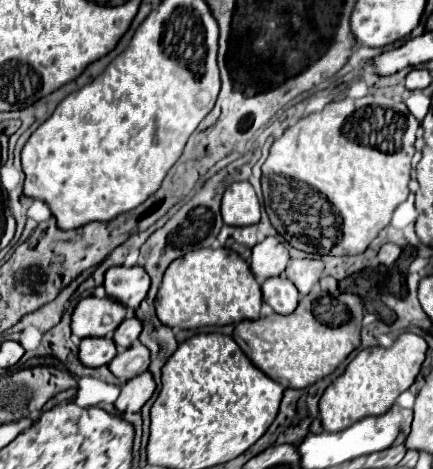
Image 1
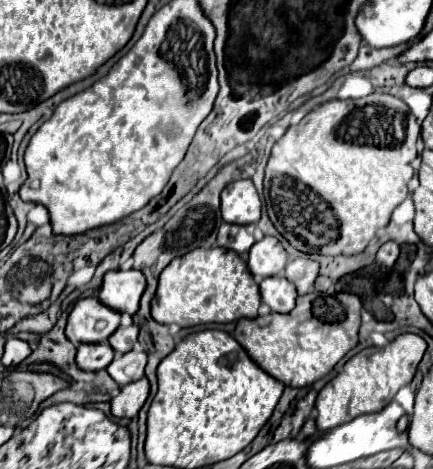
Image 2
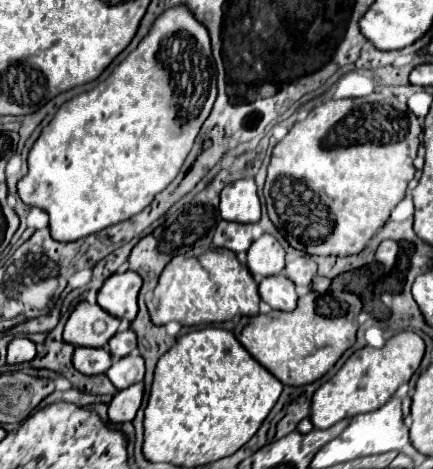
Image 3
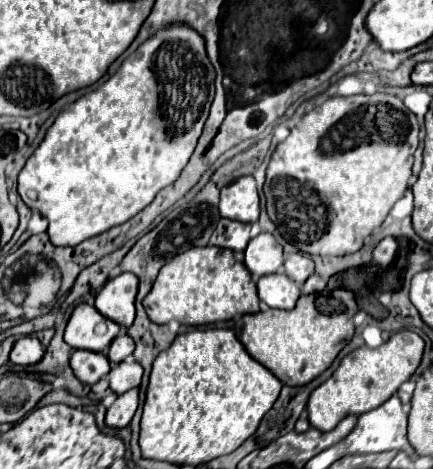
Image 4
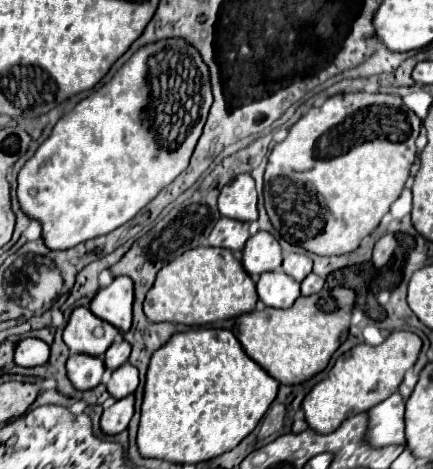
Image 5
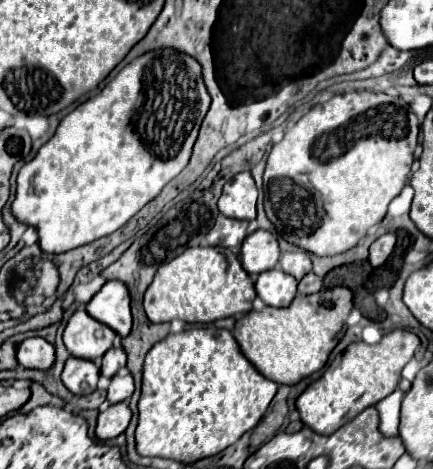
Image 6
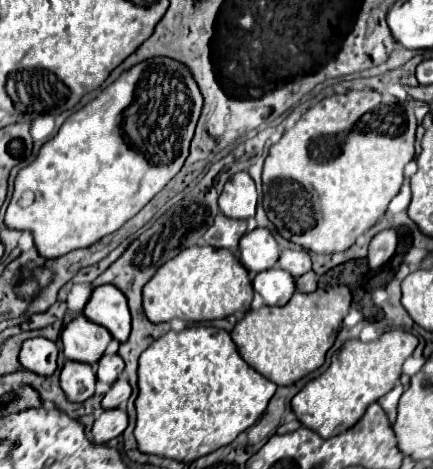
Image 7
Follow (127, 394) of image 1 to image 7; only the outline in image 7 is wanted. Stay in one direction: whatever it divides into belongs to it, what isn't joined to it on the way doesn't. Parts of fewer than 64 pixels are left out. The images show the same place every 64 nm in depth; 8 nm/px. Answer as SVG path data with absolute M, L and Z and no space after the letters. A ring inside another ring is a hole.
M120 408L104 410L92 426L94 444L106 444L108 440L120 436L126 426L128 426L128 416L124 410L120 410Z

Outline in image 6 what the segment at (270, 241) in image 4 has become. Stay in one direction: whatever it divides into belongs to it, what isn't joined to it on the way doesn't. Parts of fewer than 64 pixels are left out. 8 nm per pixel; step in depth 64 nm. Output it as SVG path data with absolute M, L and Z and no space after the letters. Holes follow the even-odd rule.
M256 230L246 236L242 244L240 262L244 270L252 276L258 276L264 270L272 270L280 260L278 240L268 230Z

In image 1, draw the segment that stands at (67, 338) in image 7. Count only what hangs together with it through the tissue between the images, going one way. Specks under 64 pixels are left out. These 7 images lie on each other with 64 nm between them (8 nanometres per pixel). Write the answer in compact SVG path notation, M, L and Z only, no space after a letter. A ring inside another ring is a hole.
M88 296L82 298L72 314L72 336L82 338L110 338L124 320L126 308L110 298Z

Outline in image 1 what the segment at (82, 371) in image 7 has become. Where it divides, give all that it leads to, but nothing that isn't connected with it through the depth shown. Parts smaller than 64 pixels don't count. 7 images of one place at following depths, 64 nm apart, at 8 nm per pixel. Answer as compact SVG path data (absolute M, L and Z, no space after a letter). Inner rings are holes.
M110 338L104 340L82 340L78 358L88 368L100 368L110 364L110 360L116 356L116 346Z

